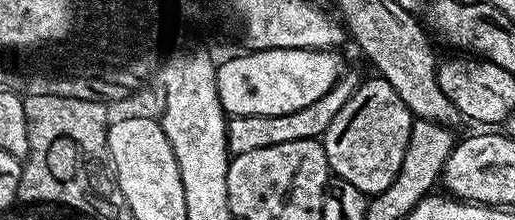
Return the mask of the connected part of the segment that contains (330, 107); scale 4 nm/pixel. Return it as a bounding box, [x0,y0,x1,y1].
[226,71,361,155]

